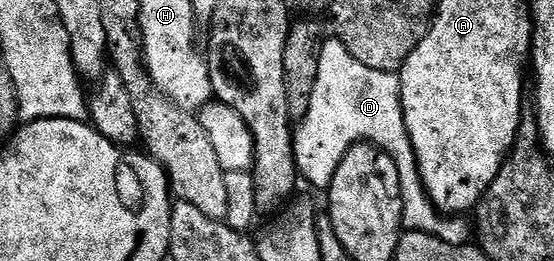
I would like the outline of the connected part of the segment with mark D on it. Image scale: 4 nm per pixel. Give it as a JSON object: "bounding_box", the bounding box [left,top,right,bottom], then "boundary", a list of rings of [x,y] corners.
{"bounding_box":[293,39,473,245],"boundary":[[[327,39],[323,43],[321,71],[317,71],[317,87],[313,87],[309,111],[298,122],[293,133],[295,166],[299,169],[300,178],[320,191],[330,189],[340,159],[353,145],[360,143],[376,145],[393,159],[401,187],[404,230],[428,233],[450,245],[465,245],[472,240],[473,225],[470,220],[459,215],[440,213],[427,198],[405,127],[398,76],[385,71],[373,71],[373,67],[357,63],[357,59],[345,51],[338,39]]]}

